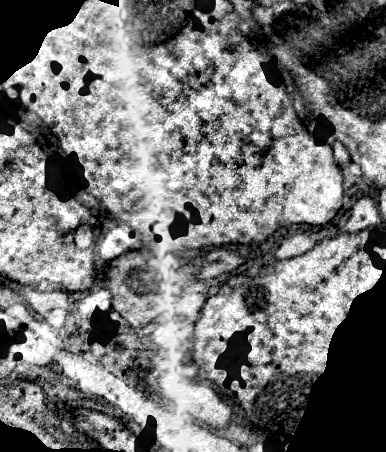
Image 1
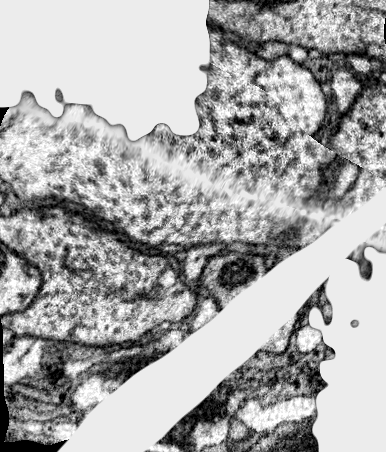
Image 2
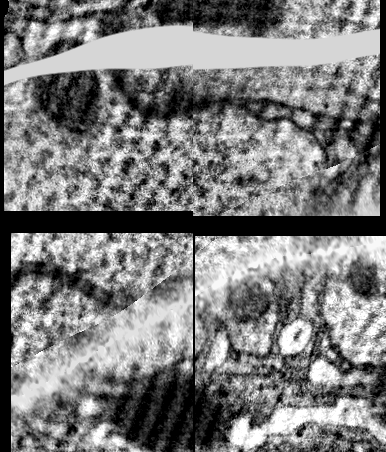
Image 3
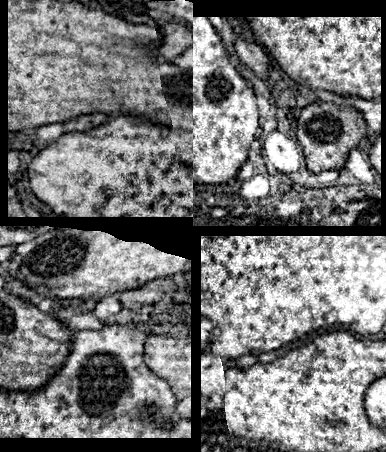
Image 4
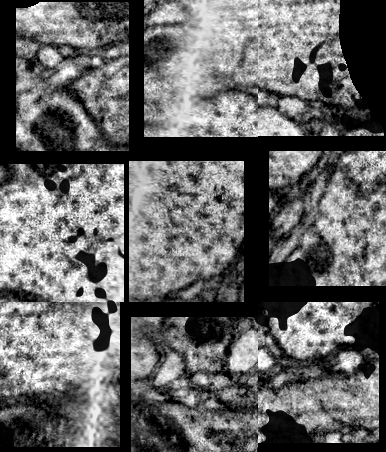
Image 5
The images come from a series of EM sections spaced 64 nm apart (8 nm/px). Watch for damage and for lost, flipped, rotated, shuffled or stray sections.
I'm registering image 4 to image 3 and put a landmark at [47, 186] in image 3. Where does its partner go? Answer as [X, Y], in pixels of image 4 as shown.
[323, 272]

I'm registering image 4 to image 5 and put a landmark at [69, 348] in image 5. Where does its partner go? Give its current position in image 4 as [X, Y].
[274, 403]

